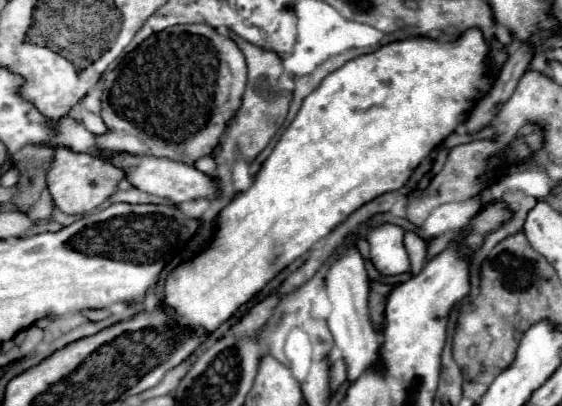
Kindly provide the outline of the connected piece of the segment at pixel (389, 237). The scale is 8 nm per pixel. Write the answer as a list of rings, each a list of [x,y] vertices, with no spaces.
[[[383,223],[367,231],[371,245],[371,261],[381,275],[399,275],[411,269],[409,257],[403,245],[405,231],[399,225]]]

